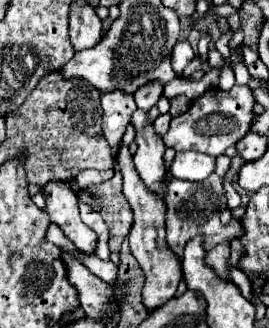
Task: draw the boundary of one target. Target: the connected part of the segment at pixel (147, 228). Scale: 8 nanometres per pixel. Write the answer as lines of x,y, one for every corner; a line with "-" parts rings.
124,144
120,146
116,162
124,174
124,196
128,198
130,208
134,212
134,226
130,230
130,250
146,274
146,284
142,290
142,304
148,310
154,310
154,308
160,308
170,298
174,298
176,288
182,280
182,264
180,264
180,258
170,250
170,246
166,246
166,238
164,238
166,204
160,196
152,194
144,186
144,182
138,178
134,164
132,164
132,154
128,152
128,146
124,146

